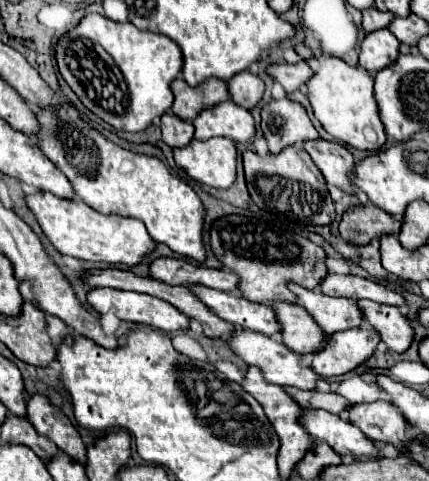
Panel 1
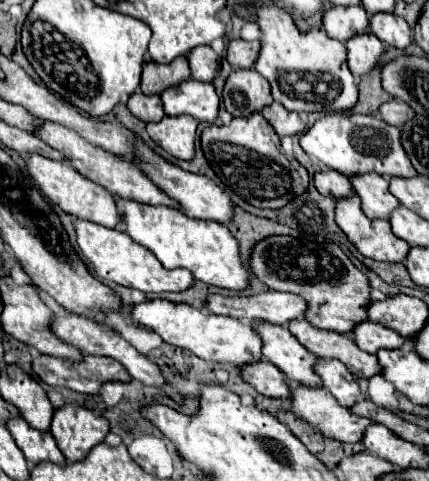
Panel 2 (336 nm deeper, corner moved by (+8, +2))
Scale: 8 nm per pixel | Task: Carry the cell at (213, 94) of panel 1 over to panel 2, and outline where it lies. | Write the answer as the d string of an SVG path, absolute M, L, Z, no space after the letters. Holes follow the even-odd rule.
M186 57L174 59L168 65L150 61L150 63L144 63L140 89L146 95L160 95L164 89L174 87L186 79L190 79L190 65L188 65Z

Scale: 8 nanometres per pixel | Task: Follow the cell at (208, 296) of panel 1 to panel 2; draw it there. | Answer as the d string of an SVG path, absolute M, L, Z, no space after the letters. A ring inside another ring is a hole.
M256 321L256 335L262 339L262 355L274 363L296 383L308 383L320 387L316 375L312 375L312 363L316 355L306 351L286 325L272 325L268 321Z

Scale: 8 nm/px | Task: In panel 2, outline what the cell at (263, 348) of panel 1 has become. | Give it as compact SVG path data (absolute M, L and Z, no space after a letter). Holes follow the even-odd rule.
M316 359L314 373L322 379L322 387L328 389L340 405L352 407L352 403L360 399L356 377L338 359Z

